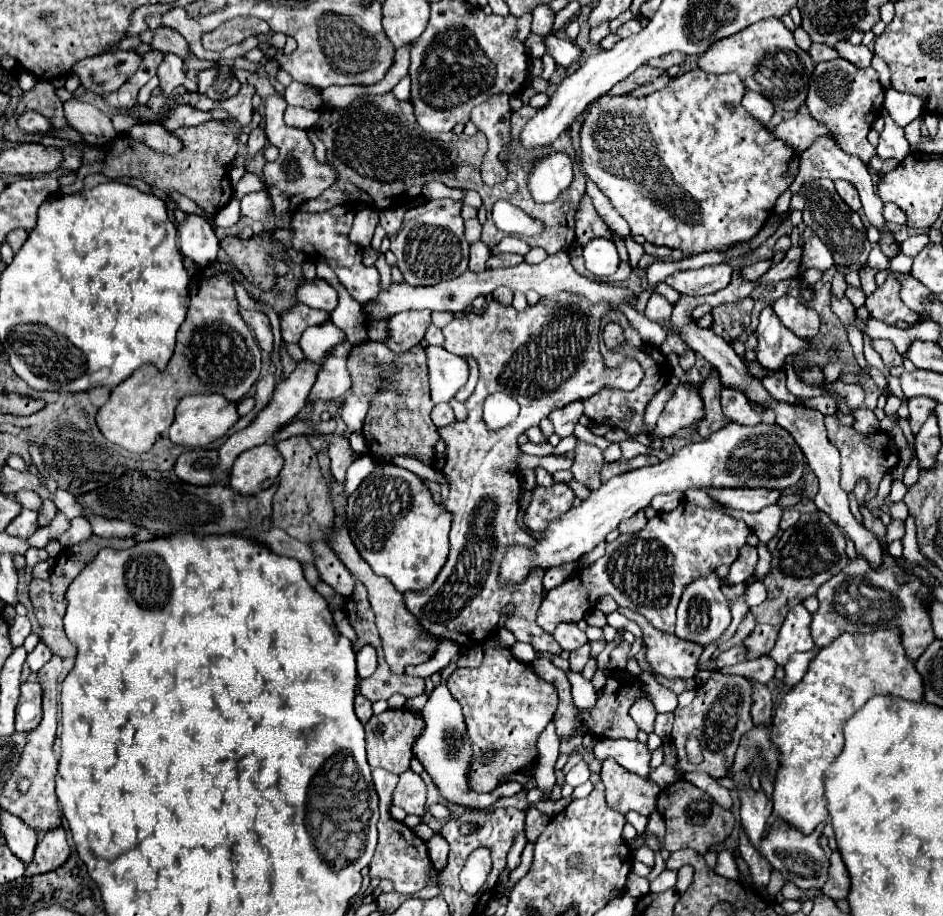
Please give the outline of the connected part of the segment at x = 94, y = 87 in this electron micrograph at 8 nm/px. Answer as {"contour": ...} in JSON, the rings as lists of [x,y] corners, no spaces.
{"contour":[[[115,51],[101,53],[73,65],[71,75],[79,77],[81,87],[93,93],[109,93],[119,89],[123,81],[139,67],[141,57],[133,51]]]}

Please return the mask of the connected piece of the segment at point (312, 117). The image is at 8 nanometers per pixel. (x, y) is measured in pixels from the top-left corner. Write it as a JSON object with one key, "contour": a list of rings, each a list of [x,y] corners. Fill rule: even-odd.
{"contour":[[[287,107],[283,119],[287,121],[287,125],[291,127],[299,127],[299,129],[311,129],[317,119],[319,119],[319,111],[309,111],[303,107]]]}

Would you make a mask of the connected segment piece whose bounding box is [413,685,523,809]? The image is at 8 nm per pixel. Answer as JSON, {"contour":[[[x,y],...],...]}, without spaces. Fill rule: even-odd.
{"contour":[[[445,685],[435,687],[435,691],[429,695],[427,705],[421,711],[425,719],[425,731],[413,745],[415,757],[421,761],[423,769],[429,773],[431,781],[439,789],[439,795],[455,805],[469,807],[471,809],[487,809],[491,807],[499,797],[511,797],[517,791],[523,789],[521,783],[515,783],[515,787],[495,787],[491,793],[475,793],[469,787],[469,767],[473,761],[473,745],[471,739],[467,737],[467,727],[461,715],[461,705],[453,699],[449,689]],[[449,739],[455,739],[449,743]],[[453,755],[453,759],[449,757]]]}

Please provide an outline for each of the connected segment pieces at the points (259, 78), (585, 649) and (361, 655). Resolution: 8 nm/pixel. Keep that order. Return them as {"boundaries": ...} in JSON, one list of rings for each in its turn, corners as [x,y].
{"boundaries":[[[[243,69],[233,71],[233,73],[239,77],[239,81],[241,81],[241,83],[255,85],[255,91],[259,93],[259,97],[261,97],[261,99],[267,99],[271,93],[275,93],[275,95],[277,95],[277,91],[273,89],[273,85],[271,85],[269,77],[265,77],[265,75],[257,75],[257,73],[249,73],[249,71],[243,71]]],[[[583,645],[583,647],[575,649],[575,651],[571,651],[569,669],[571,669],[571,671],[581,671],[581,669],[585,667],[587,659],[589,659],[589,645]]],[[[365,645],[359,653],[357,653],[357,677],[365,679],[369,675],[373,675],[373,671],[377,669],[377,655],[375,649],[371,645]]]]}

